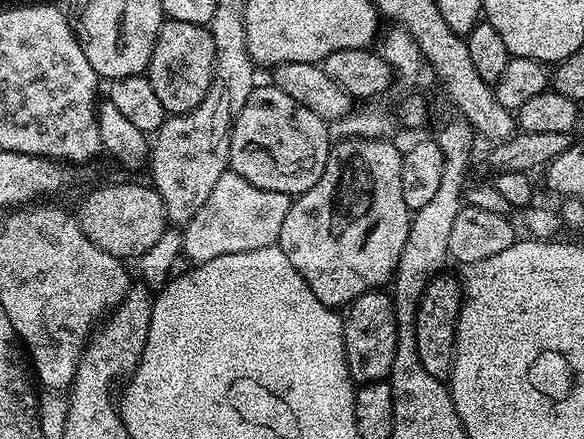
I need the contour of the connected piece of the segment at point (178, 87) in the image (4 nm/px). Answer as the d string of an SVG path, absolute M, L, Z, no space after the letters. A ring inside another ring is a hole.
M163 21L150 57L148 77L167 115L187 114L208 92L214 71L214 45L206 26Z

